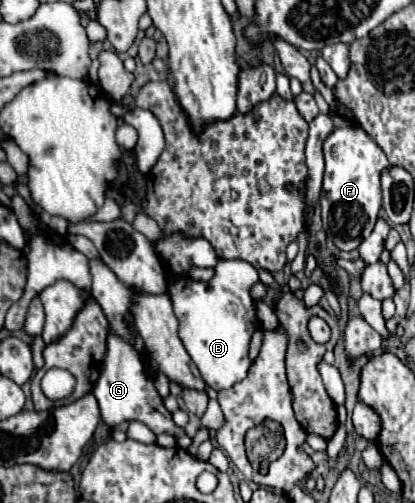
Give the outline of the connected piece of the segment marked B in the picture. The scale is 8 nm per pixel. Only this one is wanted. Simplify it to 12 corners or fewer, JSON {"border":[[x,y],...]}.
{"border":[[220,259],[170,285],[178,337],[222,391],[252,365],[258,271]]}

